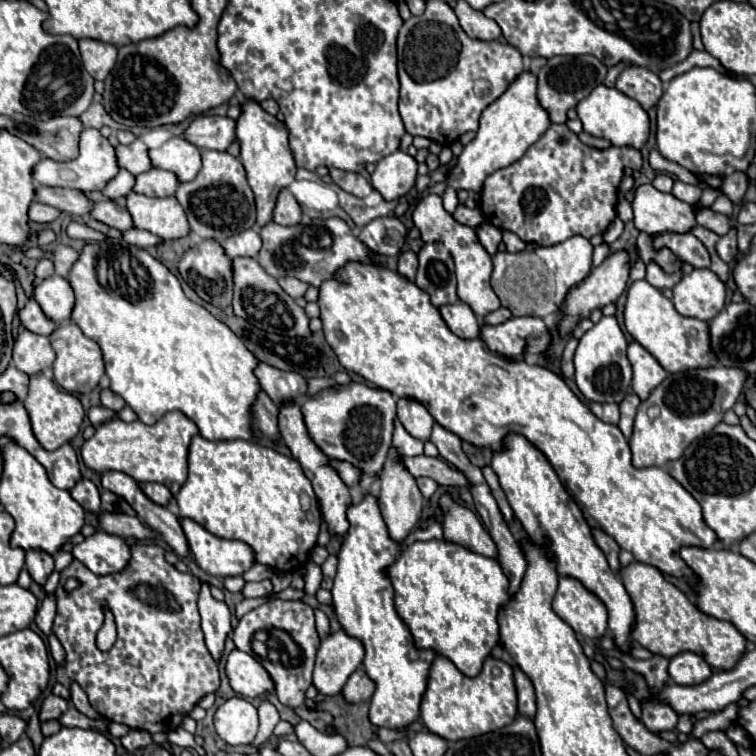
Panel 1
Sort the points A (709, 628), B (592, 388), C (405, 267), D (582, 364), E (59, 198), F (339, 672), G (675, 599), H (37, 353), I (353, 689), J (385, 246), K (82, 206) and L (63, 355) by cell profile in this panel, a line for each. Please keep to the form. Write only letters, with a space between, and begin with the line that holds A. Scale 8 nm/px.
A G
B D
C
E K
F
H
I
J
L

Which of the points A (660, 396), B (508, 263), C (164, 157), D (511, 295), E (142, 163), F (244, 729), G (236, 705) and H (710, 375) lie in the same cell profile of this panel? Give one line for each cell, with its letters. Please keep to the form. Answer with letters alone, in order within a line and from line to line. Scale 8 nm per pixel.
A H
B D
C
E
F G

